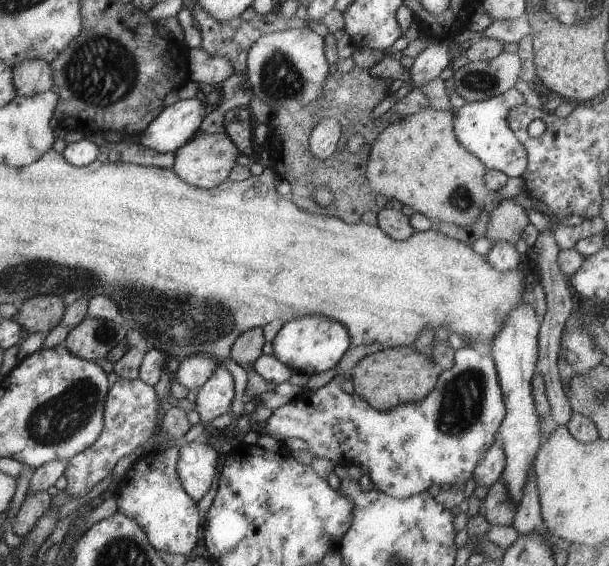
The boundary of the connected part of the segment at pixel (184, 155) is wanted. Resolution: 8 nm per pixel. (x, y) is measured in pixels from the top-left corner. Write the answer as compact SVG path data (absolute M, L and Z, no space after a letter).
M198 132L190 141L187 141L173 153L171 170L184 183L188 183L192 187L210 189L227 179L238 154L236 146L230 141L225 132Z

